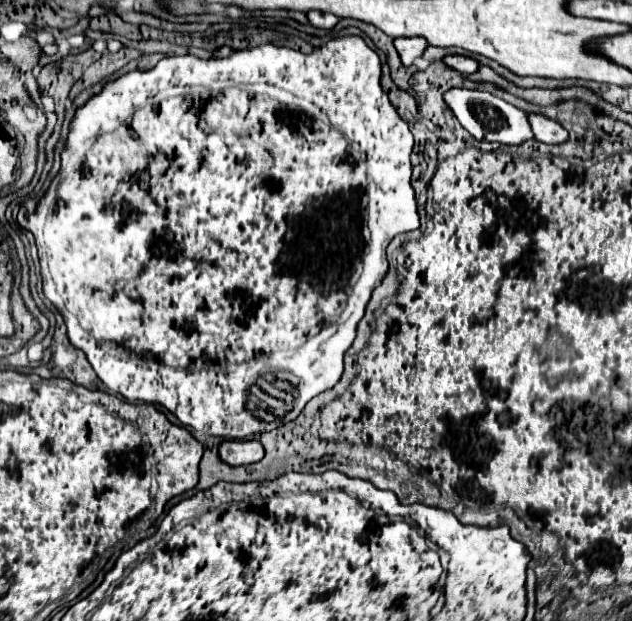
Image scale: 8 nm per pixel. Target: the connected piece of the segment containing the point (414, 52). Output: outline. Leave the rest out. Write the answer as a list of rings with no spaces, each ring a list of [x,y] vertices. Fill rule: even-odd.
[[[398,37],[394,39],[394,47],[402,59],[404,67],[410,67],[414,63],[414,59],[418,59],[424,49],[426,49],[426,41],[424,39],[410,39],[410,37]]]

